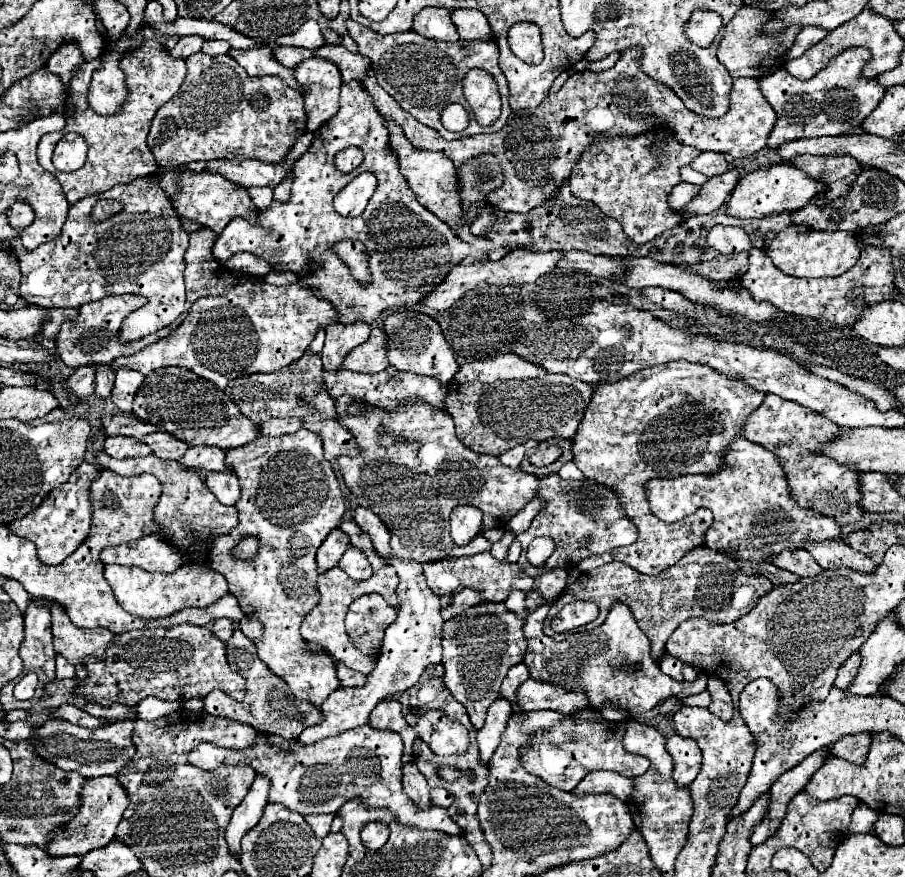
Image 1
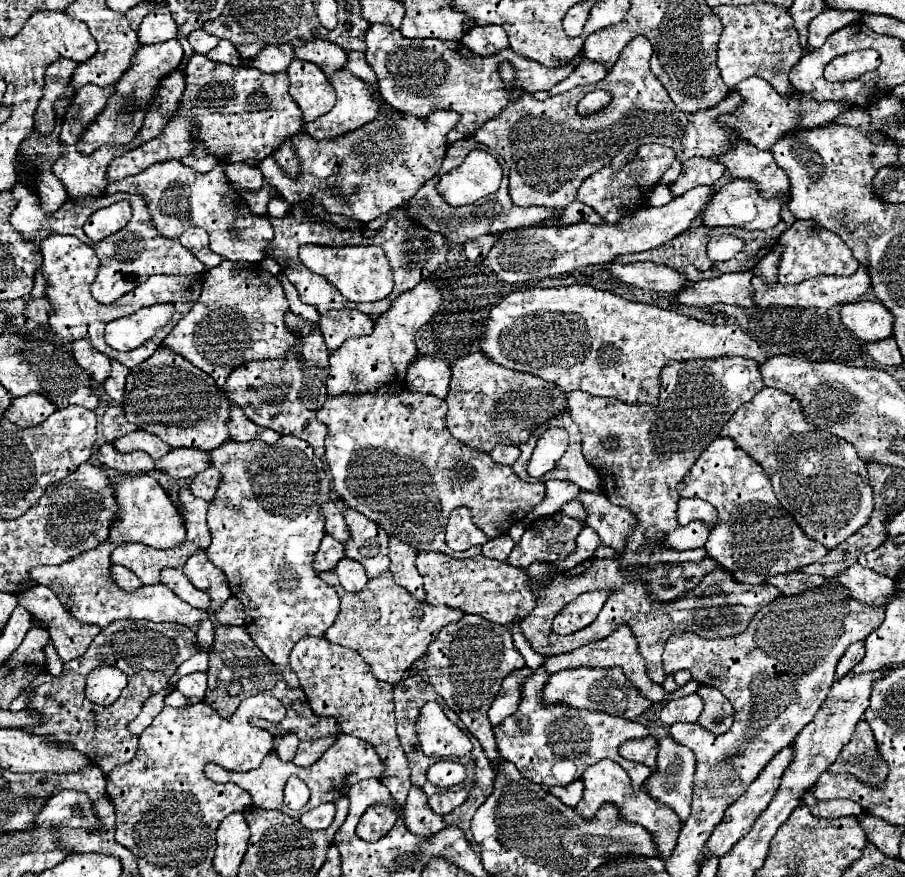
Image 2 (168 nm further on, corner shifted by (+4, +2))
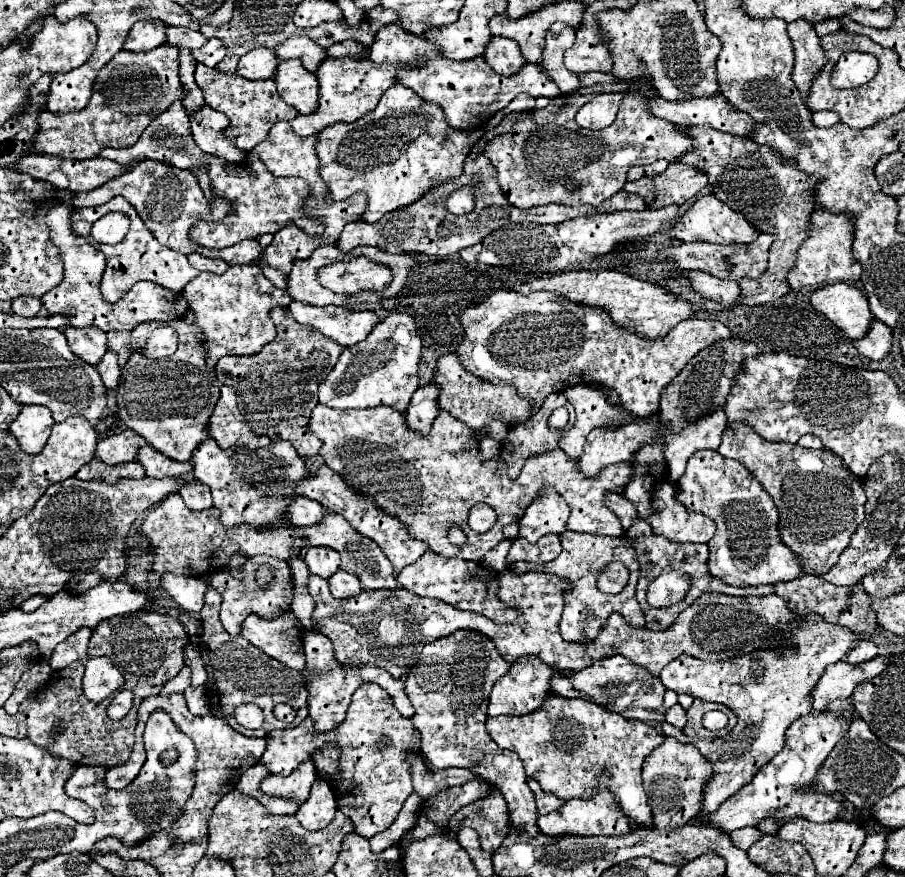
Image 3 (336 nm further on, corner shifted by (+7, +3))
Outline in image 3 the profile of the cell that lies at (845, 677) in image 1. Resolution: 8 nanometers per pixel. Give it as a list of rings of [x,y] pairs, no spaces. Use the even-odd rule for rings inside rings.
[[[859,640],[857,646],[847,654],[847,662],[851,664],[857,664],[857,662],[867,662],[867,660],[873,660],[879,656],[879,648],[873,640]]]

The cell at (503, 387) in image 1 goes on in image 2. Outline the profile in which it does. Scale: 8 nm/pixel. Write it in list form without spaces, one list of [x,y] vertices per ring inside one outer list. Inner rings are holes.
[[[480,351],[456,359],[452,365],[450,391],[446,395],[446,423],[452,435],[470,449],[490,453],[496,445],[520,445],[540,425],[568,411],[566,393],[542,377],[502,367]]]

